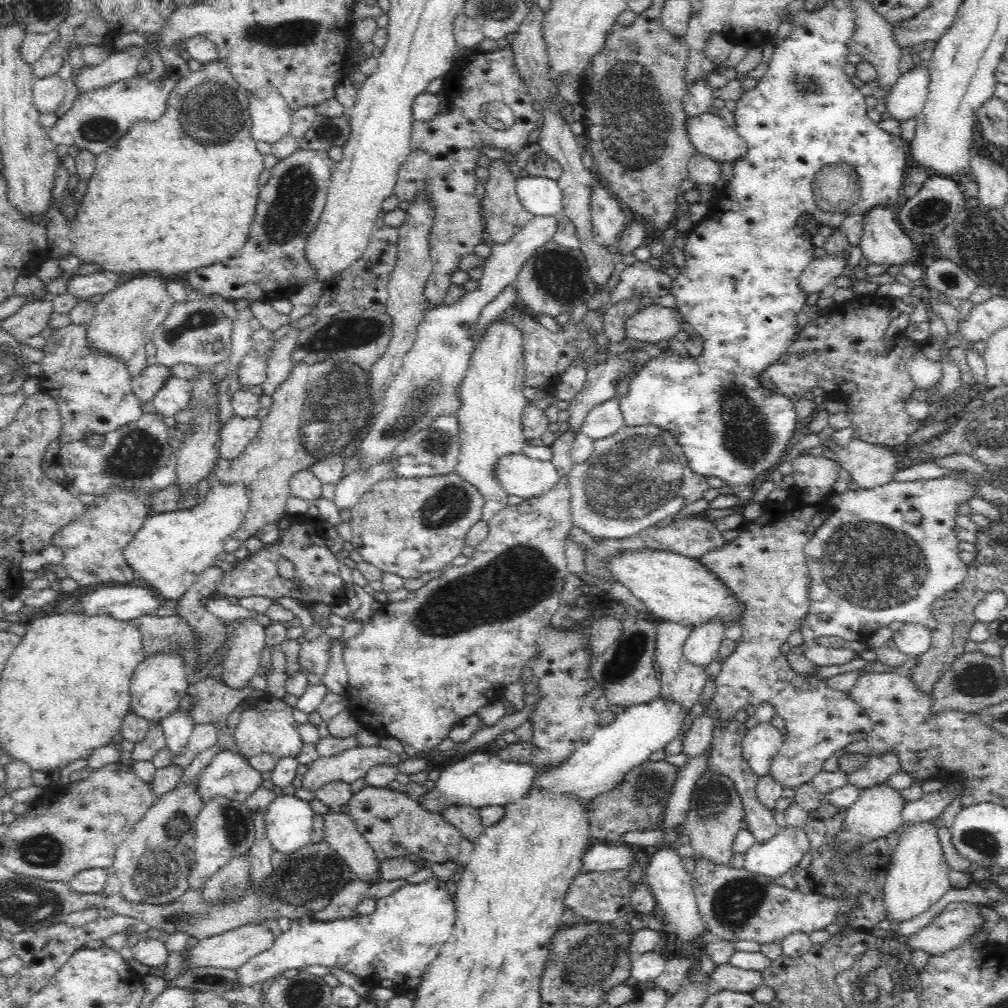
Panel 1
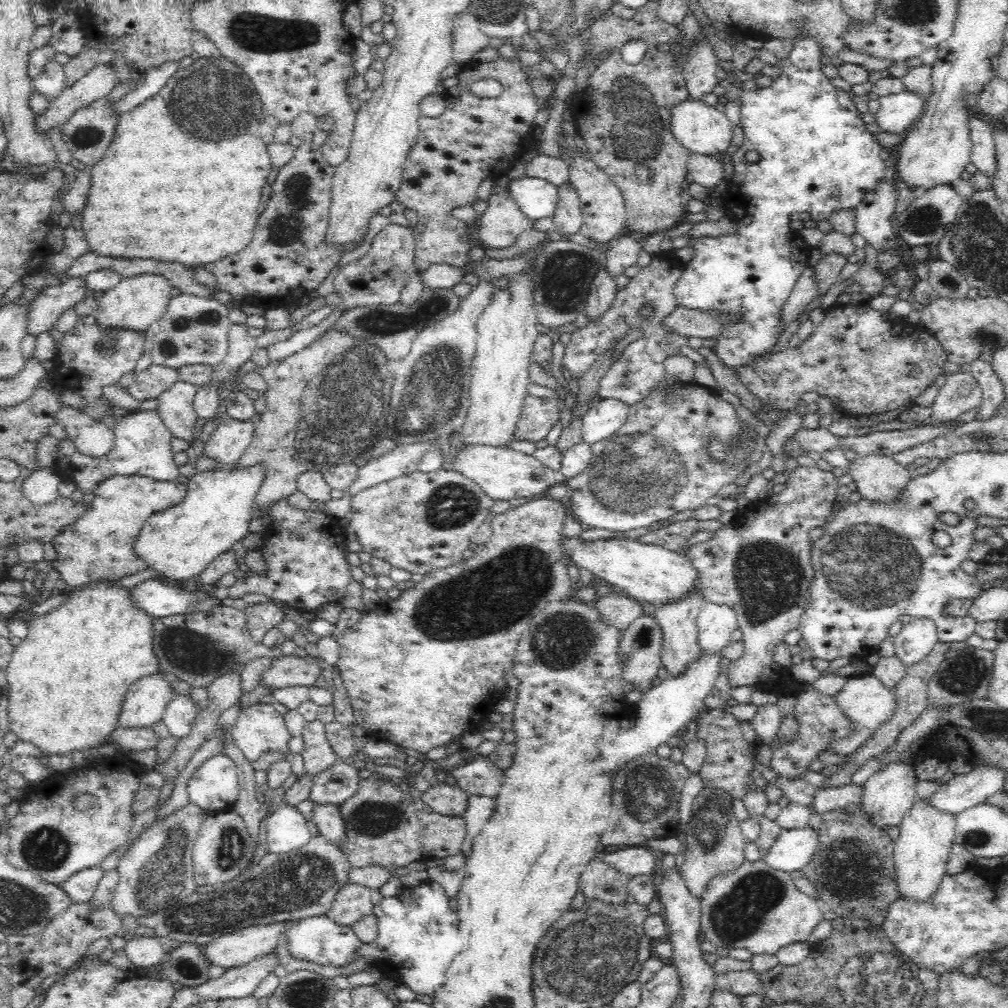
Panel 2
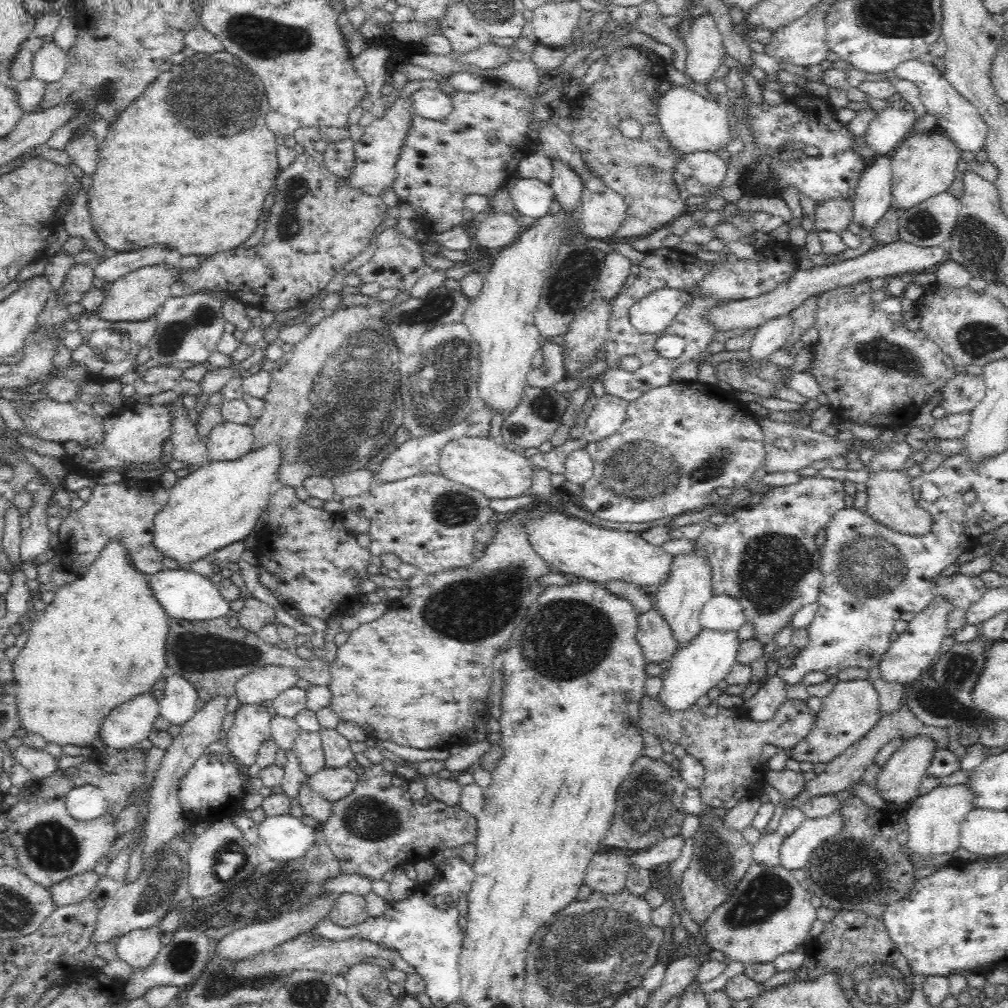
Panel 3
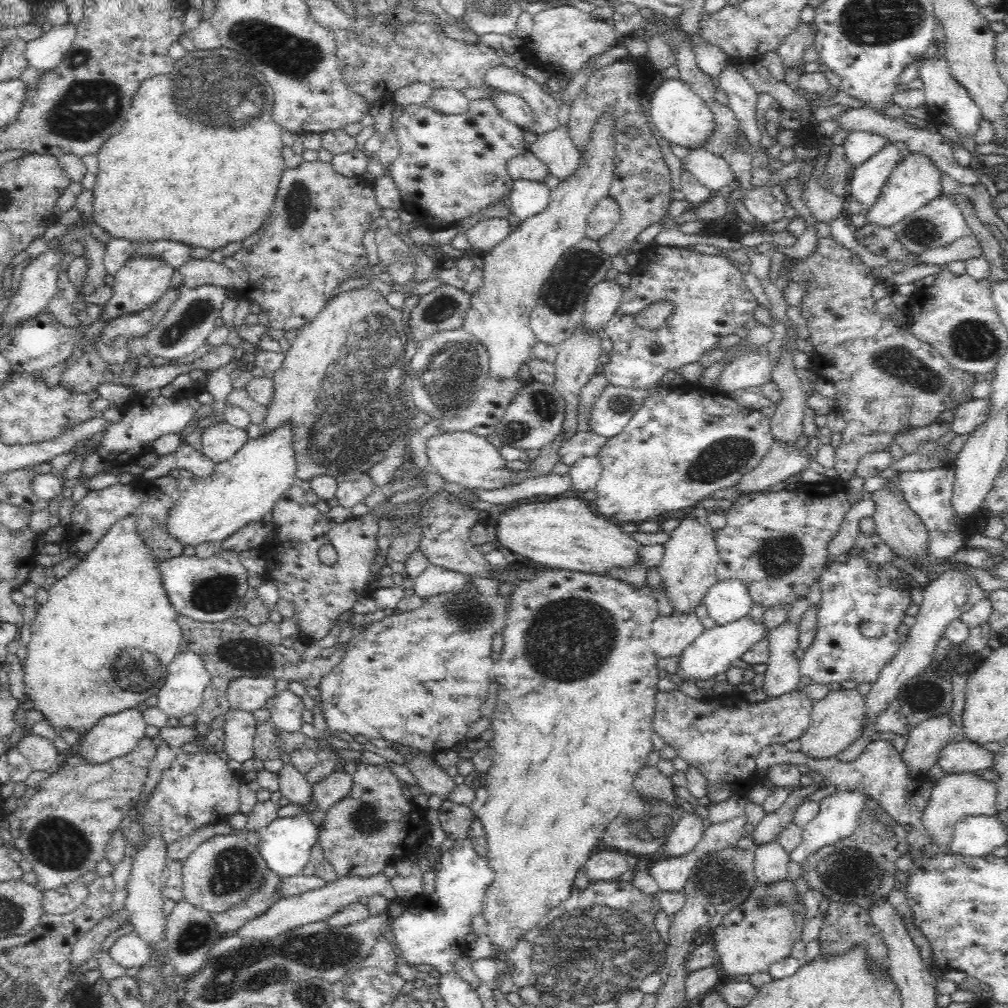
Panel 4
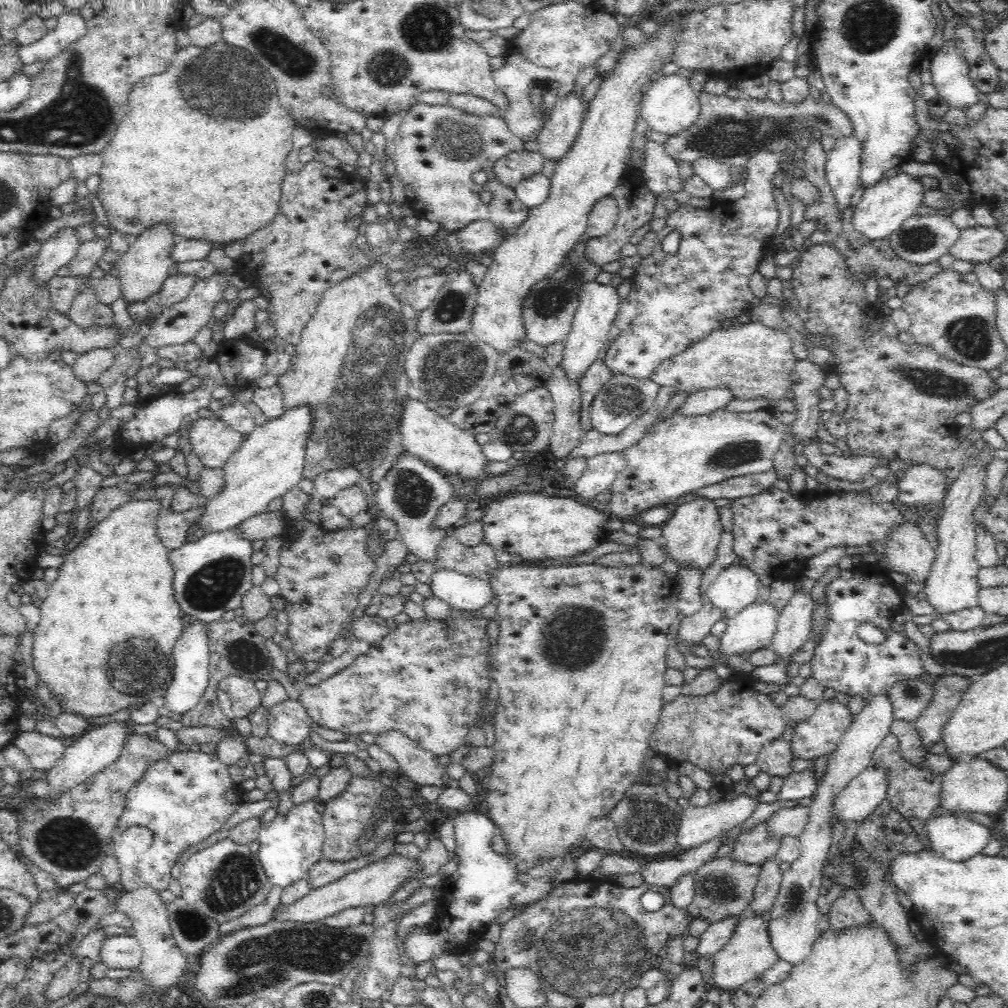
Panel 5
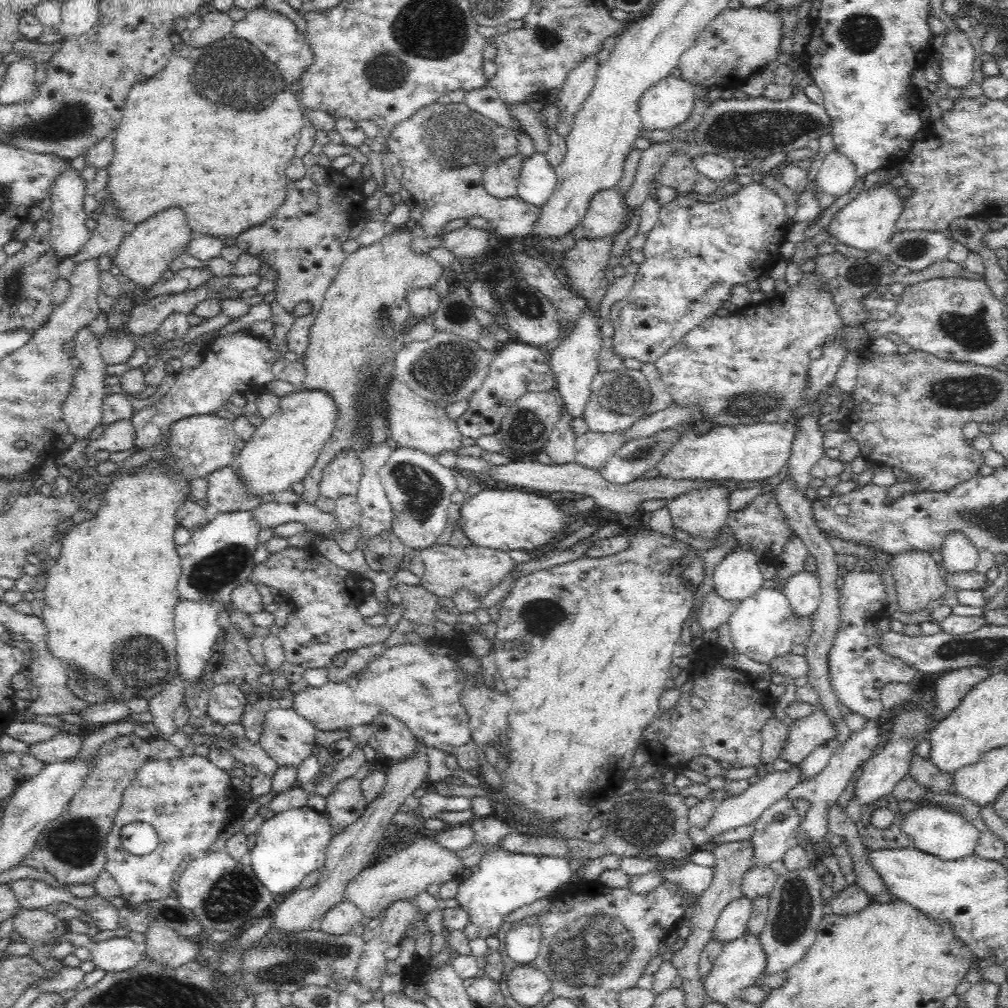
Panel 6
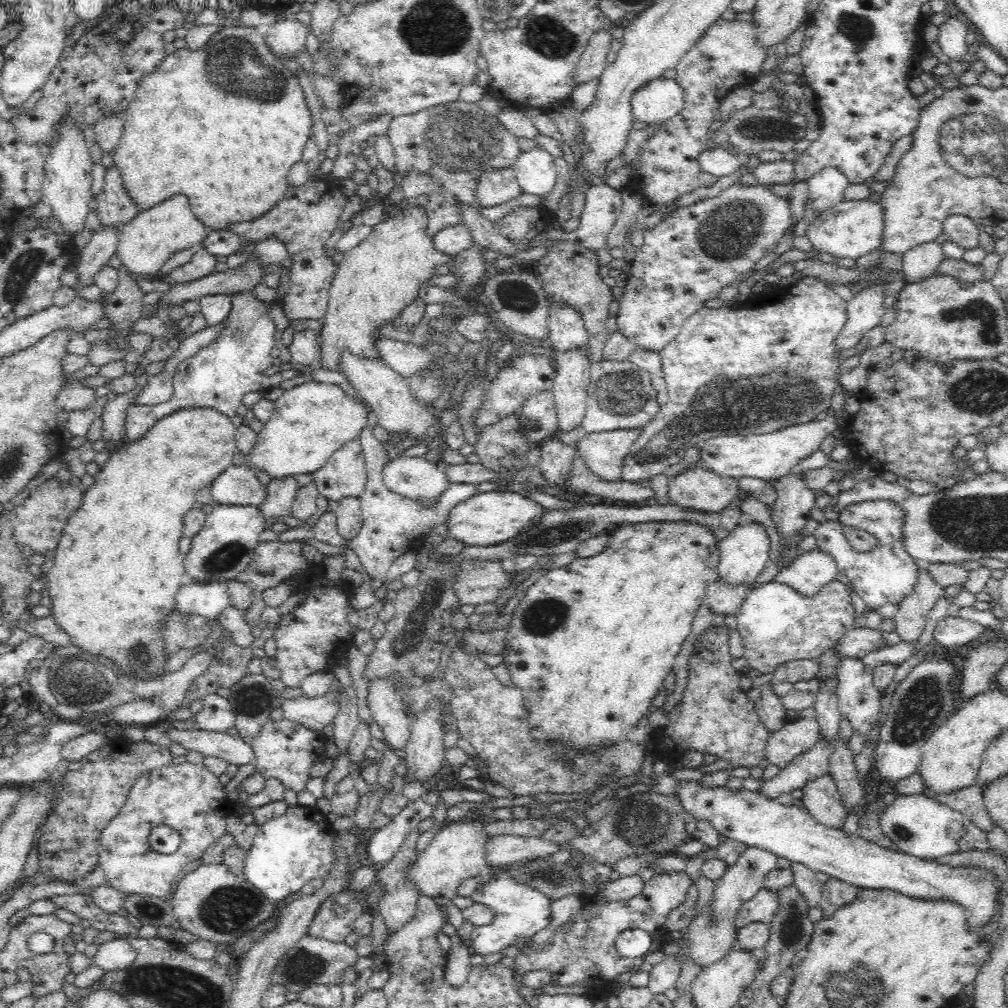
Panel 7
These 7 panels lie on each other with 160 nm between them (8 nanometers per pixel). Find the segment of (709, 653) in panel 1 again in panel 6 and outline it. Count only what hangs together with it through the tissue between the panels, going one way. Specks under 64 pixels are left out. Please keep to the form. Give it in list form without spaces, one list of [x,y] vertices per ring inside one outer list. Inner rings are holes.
[[[737,542],[736,547],[730,550],[726,554],[725,558],[721,560],[713,570],[712,580],[714,582],[715,591],[726,600],[744,600],[753,592],[762,588],[762,572],[760,571],[761,558],[756,556],[754,549],[750,547],[750,544],[739,544]]]

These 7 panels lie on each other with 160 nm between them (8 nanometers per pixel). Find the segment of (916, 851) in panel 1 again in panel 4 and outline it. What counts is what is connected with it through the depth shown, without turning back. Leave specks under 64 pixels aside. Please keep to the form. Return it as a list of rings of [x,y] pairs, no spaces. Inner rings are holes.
[[[978,772],[946,773],[937,781],[930,802],[924,810],[922,816],[924,829],[930,833],[933,844],[943,848],[952,840],[955,825],[966,816],[998,816],[996,800],[998,800],[996,784],[982,779]]]

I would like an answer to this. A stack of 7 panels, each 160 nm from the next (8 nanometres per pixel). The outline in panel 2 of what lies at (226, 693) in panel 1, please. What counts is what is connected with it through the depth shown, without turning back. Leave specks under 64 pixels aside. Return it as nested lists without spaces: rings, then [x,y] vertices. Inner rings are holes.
[[[231,733],[225,734],[225,742],[224,755],[236,764],[240,784],[239,796],[232,810],[244,820],[248,833],[256,844],[259,842],[260,822],[270,804],[268,802],[260,804],[256,801],[257,785],[254,777],[256,769],[242,755],[241,749],[232,741]]]

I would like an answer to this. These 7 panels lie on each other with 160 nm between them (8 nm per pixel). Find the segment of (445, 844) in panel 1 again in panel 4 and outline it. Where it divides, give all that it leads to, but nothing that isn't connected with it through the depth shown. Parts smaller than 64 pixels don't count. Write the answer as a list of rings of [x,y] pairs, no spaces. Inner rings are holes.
[[[357,763],[356,772],[352,775],[351,792],[343,800],[336,802],[327,812],[319,828],[319,841],[324,859],[328,860],[339,877],[342,876],[374,876],[383,872],[388,864],[400,857],[409,857],[418,851],[420,844],[430,834],[429,822],[419,819],[417,805],[406,793],[406,787],[392,774],[384,764],[366,765]],[[446,800],[438,811],[442,830],[452,839],[466,839],[470,824],[475,820],[475,815],[469,806],[452,803]]]

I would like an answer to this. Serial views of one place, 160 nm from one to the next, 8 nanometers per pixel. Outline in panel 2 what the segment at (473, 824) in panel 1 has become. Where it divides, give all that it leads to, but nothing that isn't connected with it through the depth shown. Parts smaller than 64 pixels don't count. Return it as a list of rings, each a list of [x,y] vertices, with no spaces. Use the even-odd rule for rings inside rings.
[[[445,783],[432,786],[424,792],[420,800],[430,806],[434,812],[446,816],[461,816],[466,811],[469,796],[460,791],[458,786]]]

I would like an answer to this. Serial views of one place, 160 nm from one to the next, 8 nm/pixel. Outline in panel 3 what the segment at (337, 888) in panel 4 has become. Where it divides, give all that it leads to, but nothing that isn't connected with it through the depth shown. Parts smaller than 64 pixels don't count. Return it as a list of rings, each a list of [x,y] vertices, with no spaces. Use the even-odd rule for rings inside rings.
[[[330,893],[324,894],[320,897],[315,897],[300,911],[290,910],[288,912],[282,912],[282,914],[270,920],[256,922],[256,924],[250,924],[250,926],[238,928],[238,930],[227,934],[224,938],[215,942],[213,945],[213,952],[219,954],[222,958],[227,958],[228,960],[248,960],[248,958],[260,954],[260,952],[270,950],[272,946],[278,946],[278,944],[282,944],[283,942],[286,942],[286,940],[296,938],[296,936],[302,934],[302,932],[309,932],[321,920],[328,918],[336,901],[336,895]]]

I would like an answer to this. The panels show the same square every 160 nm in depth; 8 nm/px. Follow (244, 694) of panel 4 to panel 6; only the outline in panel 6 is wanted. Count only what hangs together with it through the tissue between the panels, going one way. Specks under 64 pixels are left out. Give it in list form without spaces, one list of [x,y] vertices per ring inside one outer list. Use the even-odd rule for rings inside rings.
[[[219,684],[212,687],[206,704],[206,715],[223,727],[239,723],[244,710],[244,692],[238,685]]]

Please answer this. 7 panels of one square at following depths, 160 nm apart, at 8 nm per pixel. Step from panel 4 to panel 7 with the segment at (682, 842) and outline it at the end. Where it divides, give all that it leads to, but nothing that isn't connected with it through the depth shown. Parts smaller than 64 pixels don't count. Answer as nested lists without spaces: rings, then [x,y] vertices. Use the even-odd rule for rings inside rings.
[[[820,732],[813,748],[796,756],[776,778],[762,783],[758,791],[760,795],[777,799],[778,795],[791,794],[792,790],[802,789],[809,781],[829,773],[830,758],[836,750],[837,740],[838,738],[827,740]]]

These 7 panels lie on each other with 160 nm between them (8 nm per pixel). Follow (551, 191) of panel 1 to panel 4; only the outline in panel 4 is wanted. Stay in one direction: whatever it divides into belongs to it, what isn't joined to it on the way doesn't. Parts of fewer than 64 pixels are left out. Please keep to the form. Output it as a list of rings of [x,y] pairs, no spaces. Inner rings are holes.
[[[513,181],[509,196],[510,210],[520,220],[526,220],[526,218],[530,218],[530,216],[534,216],[546,208],[550,191],[544,181]]]

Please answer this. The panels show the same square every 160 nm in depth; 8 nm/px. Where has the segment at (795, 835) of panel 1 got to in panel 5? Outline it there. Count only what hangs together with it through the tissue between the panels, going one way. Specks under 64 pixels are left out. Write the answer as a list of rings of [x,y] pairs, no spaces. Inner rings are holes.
[[[870,766],[856,776],[836,798],[833,823],[839,820],[845,824],[855,820],[860,824],[887,799],[887,796],[888,771],[886,768]]]

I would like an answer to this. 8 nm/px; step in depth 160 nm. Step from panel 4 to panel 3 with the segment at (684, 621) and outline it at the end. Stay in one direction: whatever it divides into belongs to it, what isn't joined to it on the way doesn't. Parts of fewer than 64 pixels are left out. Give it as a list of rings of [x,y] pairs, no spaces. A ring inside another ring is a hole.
[[[655,607],[642,613],[635,640],[642,647],[645,662],[669,660],[679,649],[670,625]]]

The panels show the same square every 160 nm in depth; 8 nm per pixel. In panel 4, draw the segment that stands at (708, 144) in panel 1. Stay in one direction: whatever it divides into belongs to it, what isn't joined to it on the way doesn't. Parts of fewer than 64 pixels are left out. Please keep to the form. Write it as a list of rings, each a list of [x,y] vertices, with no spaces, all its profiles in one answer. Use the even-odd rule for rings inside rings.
[[[670,78],[659,84],[653,92],[647,93],[646,114],[650,123],[660,131],[671,144],[680,144],[686,148],[696,148],[712,130],[712,114],[706,103],[680,78]]]

